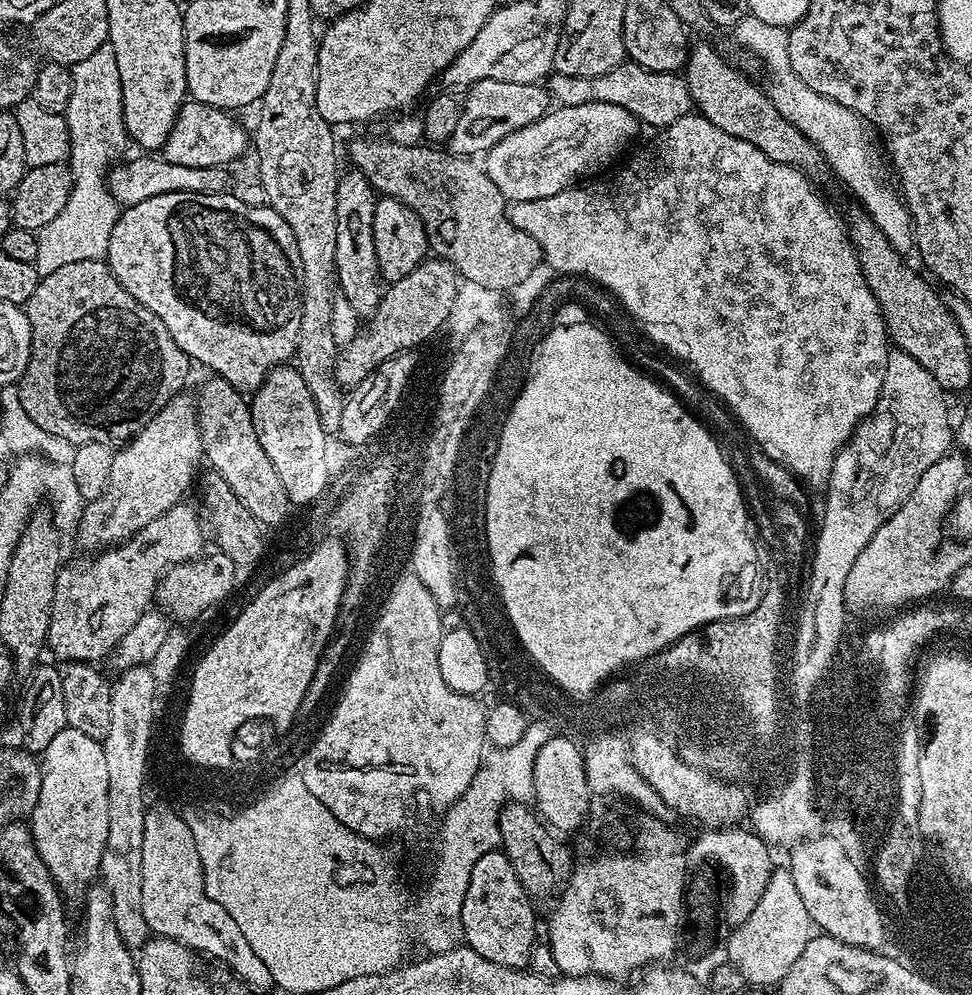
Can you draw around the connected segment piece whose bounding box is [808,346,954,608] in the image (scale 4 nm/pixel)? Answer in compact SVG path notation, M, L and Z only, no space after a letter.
M898 347L889 349L882 390L879 392L875 409L852 431L851 438L835 456L831 472L824 483L826 494L822 520L808 567L813 571L813 579L818 586L832 582L830 598L838 607L845 607L844 588L850 582L852 566L858 554L865 549L870 538L901 508L902 503L910 498L918 479L926 474L926 470L949 453L954 442L954 428L952 422L950 426L945 399L947 397L944 389L921 363Z

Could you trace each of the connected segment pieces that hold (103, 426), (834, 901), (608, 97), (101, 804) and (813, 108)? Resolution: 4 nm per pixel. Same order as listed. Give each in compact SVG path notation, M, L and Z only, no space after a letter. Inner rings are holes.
M104 260L70 262L70 266L61 266L59 270L54 270L54 274L40 277L34 294L30 294L26 311L28 313L28 329L32 332L32 353L30 362L18 382L18 387L26 414L30 414L30 419L33 422L38 422L38 426L42 426L42 430L46 430L46 434L66 438L66 442L70 442L73 446L90 442L123 446L133 436L137 436L141 432L146 426L146 422L150 422L150 418L154 418L154 414L158 414L175 396L181 395L185 391L184 383L188 380L188 367L190 367L188 355L180 349L178 342L174 342L174 338L170 338L170 330L166 330L162 318L158 318L150 310L146 310L146 306L139 304L120 285L118 278L114 278L114 274L108 269Z
M819 834L797 843L792 850L786 866L806 904L811 923L823 935L853 944L855 948L879 949L884 940L884 916L874 897L860 898L849 888L852 876L846 872L843 846L835 844L826 834Z
M631 62L618 64L598 77L571 77L553 71L547 77L546 89L551 99L560 106L586 106L590 102L610 102L610 106L622 106L622 110L630 110L641 125L649 124L652 130L668 127L678 118L689 115L694 108L683 75L647 72L642 66Z
M63 728L50 741L42 754L42 790L38 790L38 806L34 806L30 817L30 831L42 862L50 870L61 893L83 893L97 879L102 850L106 846L106 826L110 814L110 782L106 771L106 754L103 743L82 734L82 730Z
M749 14L738 21L732 29L732 35L742 47L757 54L764 62L765 70L772 76L772 81L766 84L766 91L774 102L775 109L802 134L806 134L815 142L827 167L831 172L833 170L837 178L854 194L861 203L861 209L868 213L882 234L886 235L895 252L905 258L911 257L915 253L912 218L904 205L903 197L896 191L889 165L882 156L873 156L874 148L866 132L863 117L841 103L810 90L806 82L792 72L787 29L771 26Z

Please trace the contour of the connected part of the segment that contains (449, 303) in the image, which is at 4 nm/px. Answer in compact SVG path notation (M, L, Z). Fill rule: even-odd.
M425 258L417 268L410 270L410 274L406 274L406 278L391 281L380 300L378 310L367 321L366 326L360 328L357 336L349 345L339 349L334 369L336 383L348 390L355 388L382 361L407 353L415 344L430 339L440 327L443 329L448 323L451 307L454 306L457 283L458 275L455 269L447 261L439 258Z

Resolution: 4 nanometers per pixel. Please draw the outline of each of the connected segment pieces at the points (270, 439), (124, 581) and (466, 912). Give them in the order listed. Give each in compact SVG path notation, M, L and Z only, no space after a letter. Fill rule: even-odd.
M295 366L271 368L262 386L251 393L250 407L258 442L262 442L266 458L274 462L274 470L278 470L278 478L282 478L282 486L286 486L289 501L293 505L315 505L330 487L328 481L330 436L318 418L316 403L310 390L306 390L306 382L302 382L302 374Z
M188 502L175 504L170 510L166 510L166 514L154 518L150 526L142 526L138 535L117 544L114 548L103 549L97 555L101 555L97 560L84 565L76 564L73 568L61 567L60 573L56 575L52 621L48 627L46 641L50 652L52 648L53 654L58 659L73 664L91 664L110 657L122 642L122 638L125 638L130 628L138 622L138 618L153 607L160 580L177 564L190 563L205 555L206 528L202 523L201 513L197 512L188 505Z
M497 850L490 854L482 854L478 862L474 862L474 870L470 870L470 886L466 886L466 902L462 902L460 921L464 927L463 943L473 948L482 958L490 962L498 962L498 966L527 969L532 963L532 950L538 943L536 937L536 912L532 909L533 897L518 882L518 874L514 874L514 866L510 858Z

